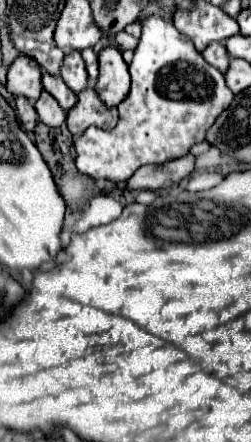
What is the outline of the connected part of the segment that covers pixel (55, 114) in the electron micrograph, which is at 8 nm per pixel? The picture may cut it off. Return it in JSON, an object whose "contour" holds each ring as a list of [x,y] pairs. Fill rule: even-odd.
{"contour":[[[42,91],[40,99],[36,101],[36,111],[38,111],[40,121],[46,123],[48,127],[60,127],[66,121],[66,111],[46,91]]]}

